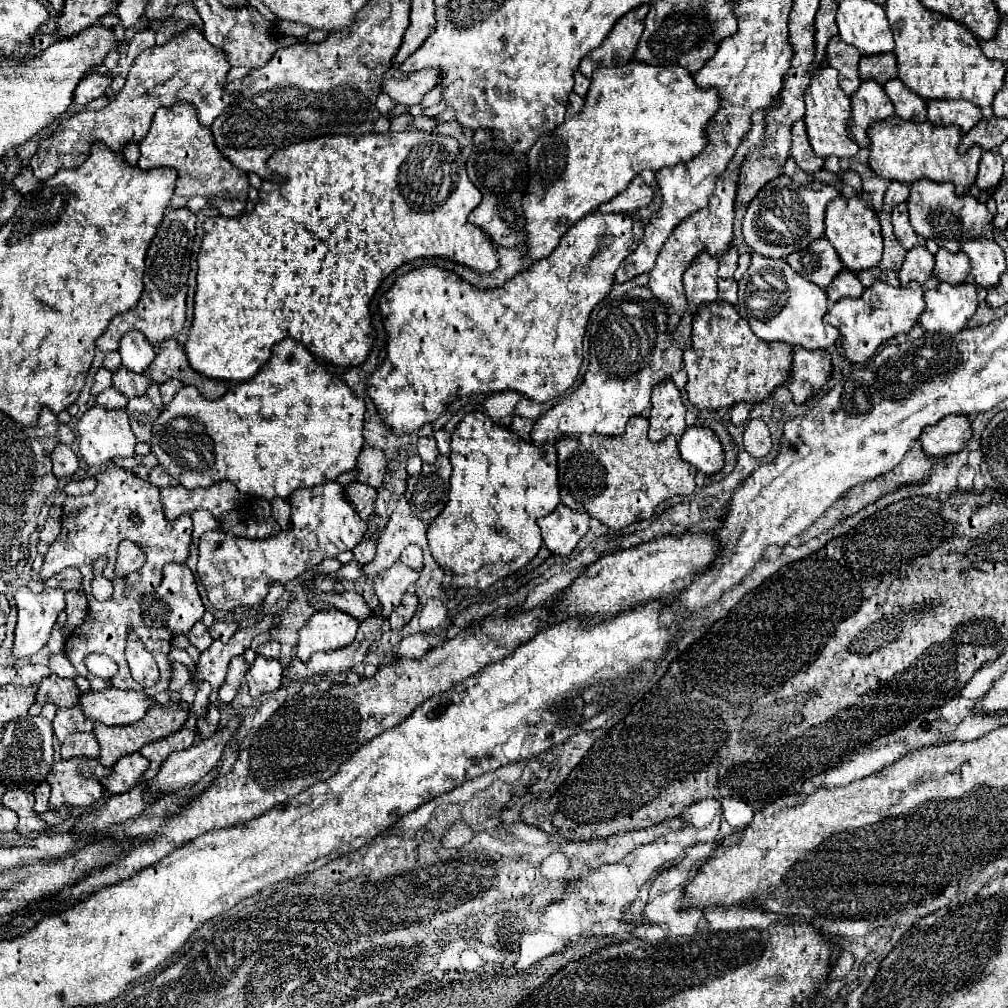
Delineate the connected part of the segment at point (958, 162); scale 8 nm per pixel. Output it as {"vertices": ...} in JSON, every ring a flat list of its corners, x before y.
{"vertices":[[890,116,882,122,876,122,868,136,872,140,870,146,870,168,888,180,898,180,904,184,912,184,920,178,930,178,934,182,952,182,958,194,964,194,974,182,978,174,978,164,982,156,980,146,972,146,966,154,958,152,958,144,962,140,962,130,958,126,934,126,930,122,910,122,898,116]]}

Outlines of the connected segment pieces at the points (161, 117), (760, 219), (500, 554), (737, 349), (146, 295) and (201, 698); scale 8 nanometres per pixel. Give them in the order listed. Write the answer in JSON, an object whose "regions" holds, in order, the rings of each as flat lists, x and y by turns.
{"regions":[[[176,102,172,106,160,108,154,114,150,132,140,142,140,160,138,166,148,170,156,166,168,166,178,170,176,194,192,196,220,196,220,192,232,194,232,200,246,200,248,196,248,176,238,172,214,146,210,128,200,124,196,108,190,102]],[[778,176,768,182,756,198,750,202,744,222,742,234,754,252,766,258,786,258,794,250,808,246,812,240,824,236,824,212,828,202,840,196,840,190,828,184,806,184,800,186,792,182,788,176]],[[468,412,452,434,450,450,450,500,438,518,434,518,428,526,428,546,436,562,444,570,454,572,453,589,470,587,484,590,498,578,526,566,538,554,542,538,536,520,550,514,560,504,556,448,552,444,546,448,534,446,516,436,512,430,494,424,488,414]],[[702,304,692,322,692,348,684,350,684,370,688,374,686,394,700,410,718,410,736,402,758,404,774,388,788,382,790,364,792,346,758,338,732,304]],[[188,208,168,210,164,214,162,224,158,226,158,232,148,248,146,254,146,272,144,272,144,292,138,300,138,304,118,314,106,328,106,332,96,340,96,348,104,354,116,352,120,346,120,340,126,332,138,330,146,336,146,340,160,348,160,344,170,338,178,336,186,322,186,292,188,292,188,272,190,272,190,252,196,236,196,216]],[[200,682,200,686,198,686,198,692,196,692,196,700,194,700,194,704,190,706,190,710,194,712,194,708,208,708,208,704,210,704,210,692,212,692,212,686,210,684,204,684,204,682]]]}

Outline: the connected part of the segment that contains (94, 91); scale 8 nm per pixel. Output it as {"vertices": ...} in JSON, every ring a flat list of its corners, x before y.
{"vertices":[[88,72,80,84,74,90,74,100,76,106,86,106,90,100,104,96,104,90,112,84,112,76,110,74,100,74,100,72]]}

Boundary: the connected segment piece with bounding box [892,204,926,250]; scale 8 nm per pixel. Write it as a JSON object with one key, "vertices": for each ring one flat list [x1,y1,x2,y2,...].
{"vertices":[[898,204,892,208,892,226,894,226,894,234,896,234,898,242,902,246,906,246,906,250,926,244,926,240,922,236,914,234,910,220,908,220,908,206,906,204]]}

